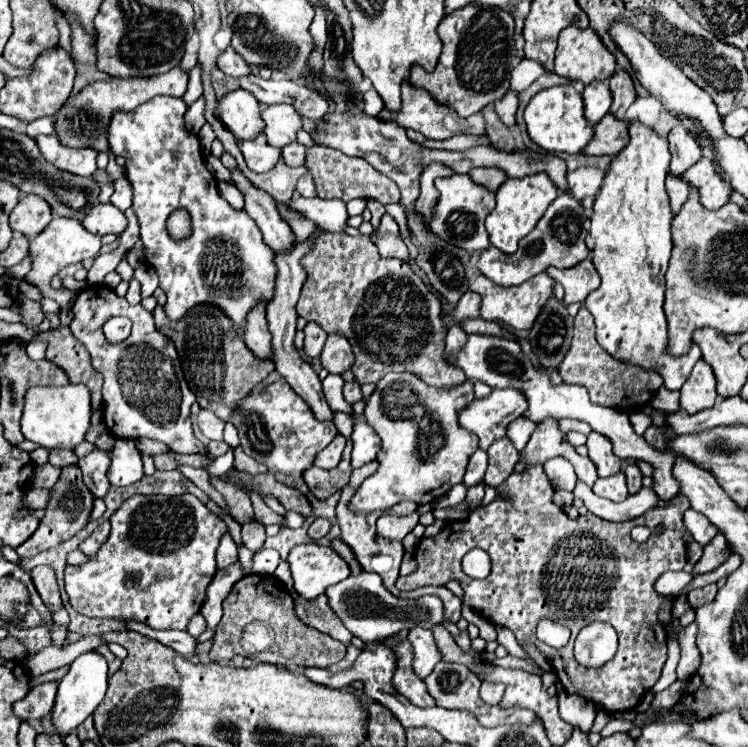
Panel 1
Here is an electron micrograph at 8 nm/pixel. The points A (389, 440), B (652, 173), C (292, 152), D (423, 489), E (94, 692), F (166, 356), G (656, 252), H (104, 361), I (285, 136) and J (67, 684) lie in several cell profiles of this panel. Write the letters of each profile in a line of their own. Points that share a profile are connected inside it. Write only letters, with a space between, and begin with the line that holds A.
A D
B G
C
E J
F H
I

